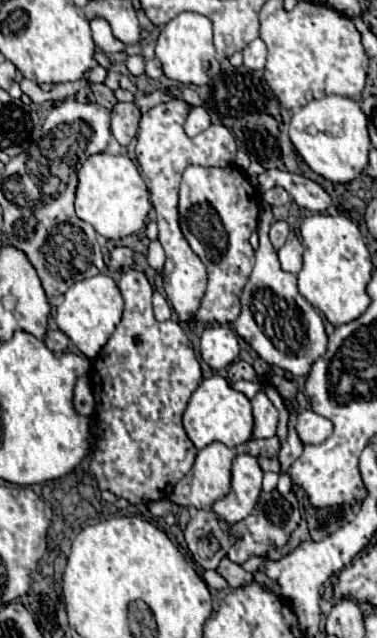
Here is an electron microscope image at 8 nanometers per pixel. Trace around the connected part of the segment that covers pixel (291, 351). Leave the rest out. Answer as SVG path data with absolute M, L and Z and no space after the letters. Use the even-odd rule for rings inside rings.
M263 205L259 223L259 251L253 273L241 293L241 313L235 319L235 331L257 351L257 355L273 367L281 367L291 375L305 377L311 371L315 357L321 357L327 349L325 321L311 307L305 297L299 297L297 277L279 267L277 251L273 249L267 233L271 221L271 209Z

